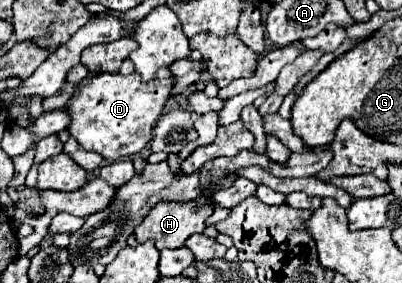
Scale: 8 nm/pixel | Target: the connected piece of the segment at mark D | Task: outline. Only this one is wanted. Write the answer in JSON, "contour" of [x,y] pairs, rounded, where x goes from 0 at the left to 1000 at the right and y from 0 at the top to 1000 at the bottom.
{"contour":[[[403,237],[388,251],[383,279],[358,293],[348,265],[234,265],[224,286],[194,300],[189,329],[159,371],[174,399],[169,470],[184,484],[214,534],[249,541],[269,576],[294,562],[323,562],[348,541],[378,491],[378,449],[398,420],[408,364],[418,357],[428,314],[428,265]]]}

